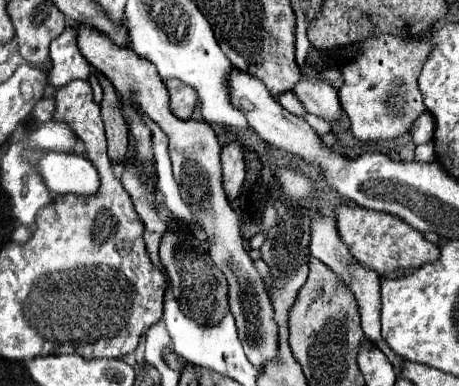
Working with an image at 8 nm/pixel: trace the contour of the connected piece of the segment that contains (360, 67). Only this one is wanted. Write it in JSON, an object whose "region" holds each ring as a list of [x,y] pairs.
{"region":[[[425,31],[420,39],[400,39],[378,35],[362,43],[362,53],[348,65],[340,67],[344,87],[340,89],[340,103],[350,117],[352,135],[360,141],[394,139],[406,135],[414,119],[426,111],[418,91],[420,69],[432,50],[431,32]]]}

